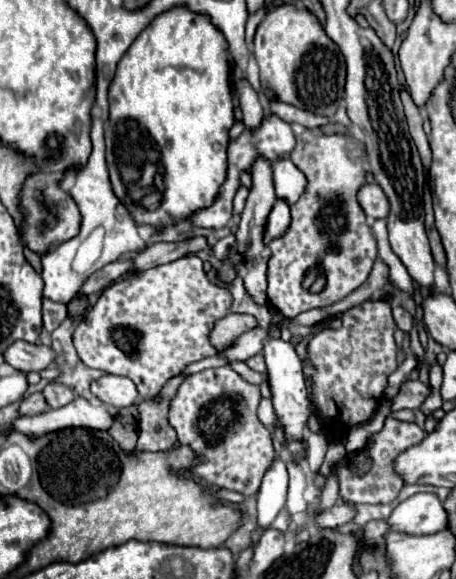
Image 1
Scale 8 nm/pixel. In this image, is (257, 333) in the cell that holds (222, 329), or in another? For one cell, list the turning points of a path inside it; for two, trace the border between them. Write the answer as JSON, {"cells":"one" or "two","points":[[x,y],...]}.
{"cells":"two","points":[[218,351],[227,348],[227,346],[229,346],[229,344],[232,344],[241,334],[244,334],[245,332],[253,330],[253,328],[257,327]]}

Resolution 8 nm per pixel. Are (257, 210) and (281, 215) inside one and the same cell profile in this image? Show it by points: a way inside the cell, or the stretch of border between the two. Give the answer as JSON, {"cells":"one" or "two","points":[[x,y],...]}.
{"cells":"two","points":[[267,247],[263,244],[262,241],[264,221],[267,221],[268,213],[271,212],[271,208],[273,208],[273,206],[275,205],[276,198]]}

